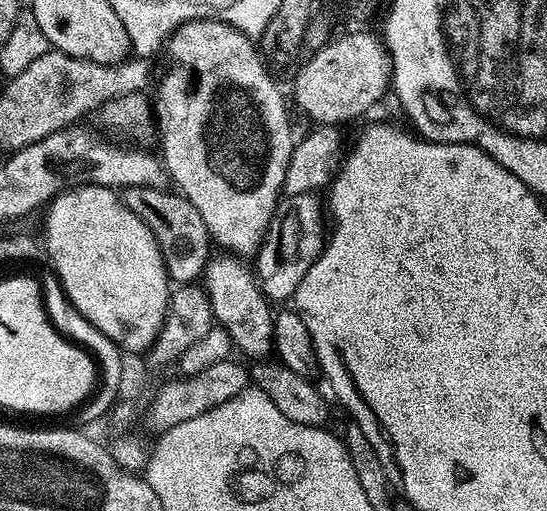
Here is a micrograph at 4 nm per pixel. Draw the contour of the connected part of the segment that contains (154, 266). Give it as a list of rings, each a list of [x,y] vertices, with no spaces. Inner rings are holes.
[[[82,184],[79,186],[69,187],[67,190],[60,192],[52,197],[47,205],[46,213],[48,212],[48,225],[44,228],[44,238],[42,237],[42,248],[48,254],[48,260],[52,263],[52,268],[56,271],[55,279],[58,281],[61,288],[64,290],[64,295],[68,297],[69,304],[79,315],[83,316],[100,331],[106,334],[106,338],[110,338],[114,343],[125,353],[141,352],[147,353],[159,330],[163,325],[164,318],[167,314],[168,303],[170,297],[170,287],[168,288],[169,269],[166,267],[164,259],[160,254],[159,248],[156,246],[154,234],[141,222],[123,202],[123,199],[113,189],[103,188],[97,184]]]

